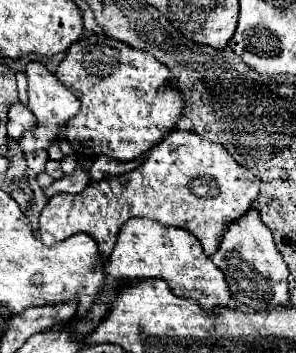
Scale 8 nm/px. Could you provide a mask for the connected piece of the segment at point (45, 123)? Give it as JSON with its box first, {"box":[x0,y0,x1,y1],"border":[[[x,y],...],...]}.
{"box":[18,62,78,152],"border":[[[30,62],[26,66],[26,78],[28,78],[28,110],[36,116],[36,130],[32,132],[24,132],[22,138],[18,140],[24,152],[32,152],[32,150],[48,150],[56,140],[60,140],[60,128],[68,124],[70,118],[74,118],[78,114],[78,100],[76,96],[66,90],[66,86],[62,86],[62,82],[50,74],[40,62]]]}

